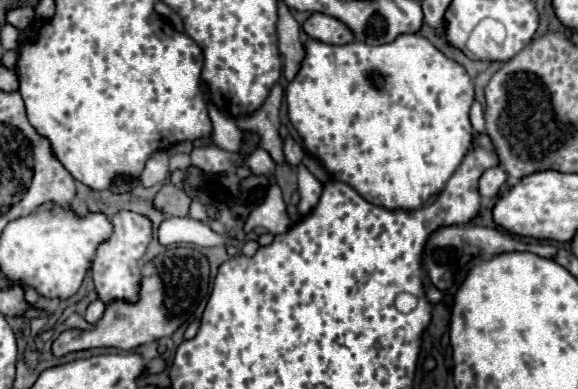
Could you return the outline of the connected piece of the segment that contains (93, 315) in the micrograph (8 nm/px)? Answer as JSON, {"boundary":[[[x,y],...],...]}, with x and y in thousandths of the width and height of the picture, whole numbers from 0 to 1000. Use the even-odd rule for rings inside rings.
{"boundary":[[[163,771],[156,787],[152,787],[152,797],[149,797],[149,807],[145,807],[145,817],[149,817],[149,828],[156,828],[156,833],[163,833],[163,828],[170,828],[173,817],[176,817],[176,807],[180,807],[180,776],[173,776],[173,771]]]}

